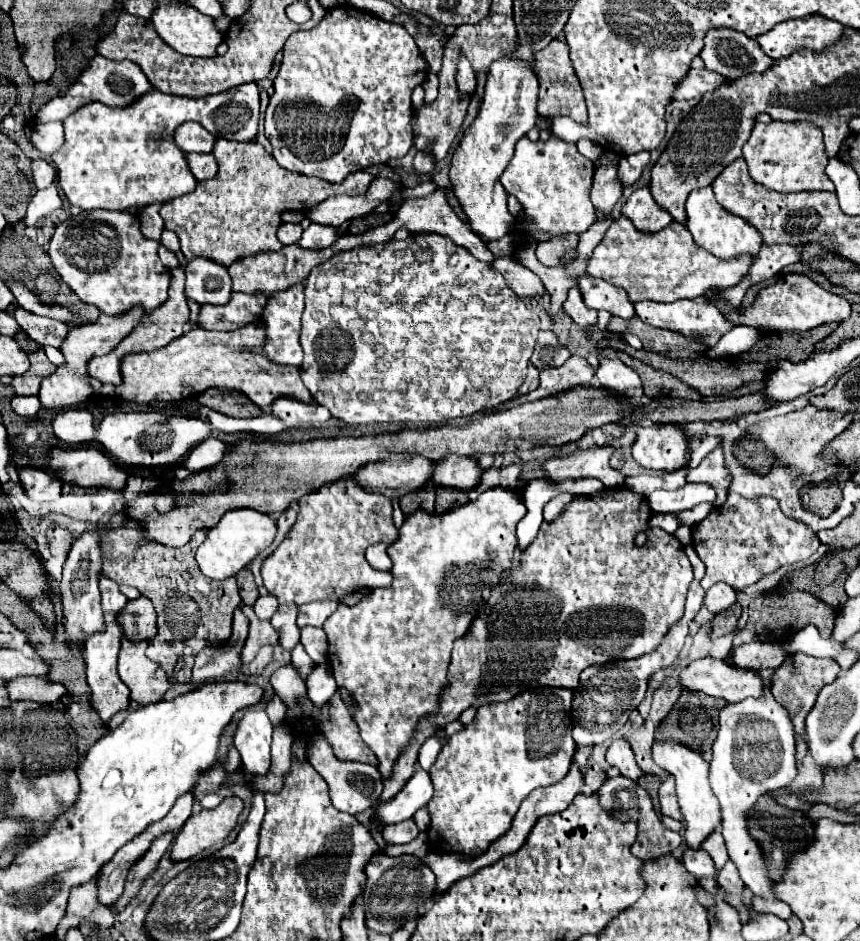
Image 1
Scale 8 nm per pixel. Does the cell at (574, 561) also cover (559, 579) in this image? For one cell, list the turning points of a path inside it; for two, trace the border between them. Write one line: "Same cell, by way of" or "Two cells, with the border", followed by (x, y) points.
Same cell, by way of (568, 572)

